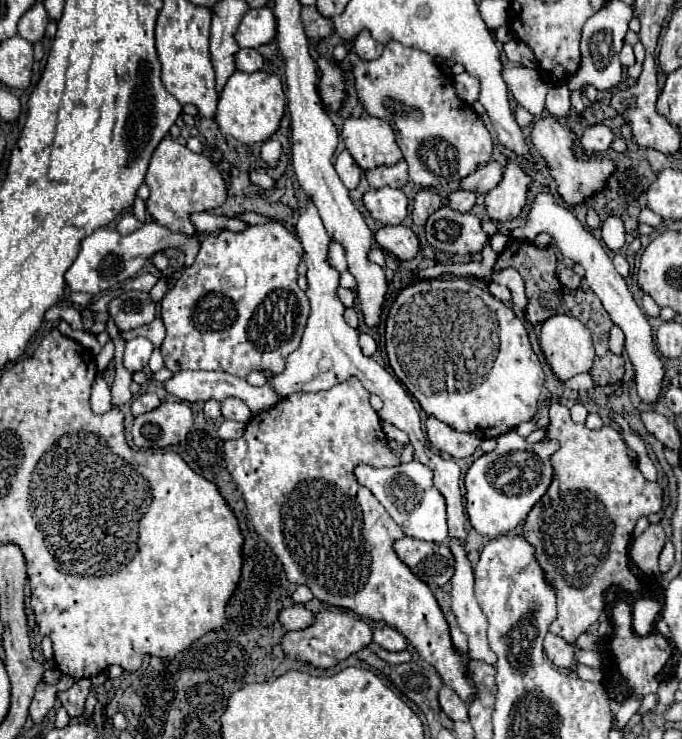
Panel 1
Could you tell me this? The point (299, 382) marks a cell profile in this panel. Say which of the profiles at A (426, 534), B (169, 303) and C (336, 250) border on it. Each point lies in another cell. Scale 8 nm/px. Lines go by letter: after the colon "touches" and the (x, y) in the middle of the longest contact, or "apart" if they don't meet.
A: touches (439, 491)
B: touches (301, 336)
C: touches (329, 260)

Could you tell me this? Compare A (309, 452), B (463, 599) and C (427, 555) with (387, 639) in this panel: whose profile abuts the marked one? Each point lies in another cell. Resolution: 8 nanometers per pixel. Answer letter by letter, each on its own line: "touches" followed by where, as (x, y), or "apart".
A: touches (397, 630)
B: apart
C: apart

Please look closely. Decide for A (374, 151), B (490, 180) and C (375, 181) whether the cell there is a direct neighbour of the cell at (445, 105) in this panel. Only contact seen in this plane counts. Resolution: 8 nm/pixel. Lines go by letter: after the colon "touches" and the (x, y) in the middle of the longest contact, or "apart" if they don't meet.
A: touches (391, 127)
B: touches (472, 172)
C: touches (408, 168)

